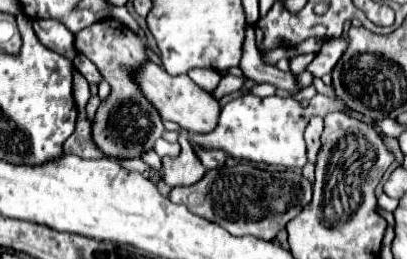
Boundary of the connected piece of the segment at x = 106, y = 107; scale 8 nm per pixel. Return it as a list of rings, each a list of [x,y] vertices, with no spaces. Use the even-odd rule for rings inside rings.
[[[104,19],[96,25],[86,27],[76,35],[74,47],[78,53],[90,57],[90,61],[98,67],[100,75],[110,83],[110,95],[100,103],[94,119],[92,119],[92,141],[94,145],[110,159],[136,159],[142,153],[150,151],[156,139],[164,133],[164,121],[156,107],[144,99],[138,83],[134,81],[134,73],[148,61],[146,43],[132,29],[122,25],[116,19]]]

